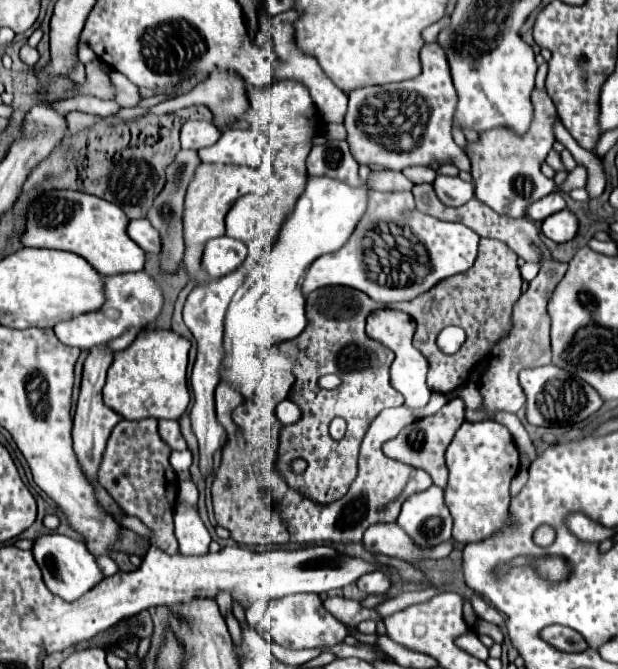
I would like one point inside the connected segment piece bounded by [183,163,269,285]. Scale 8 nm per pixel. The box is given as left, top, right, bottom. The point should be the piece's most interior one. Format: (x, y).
(214, 189)

